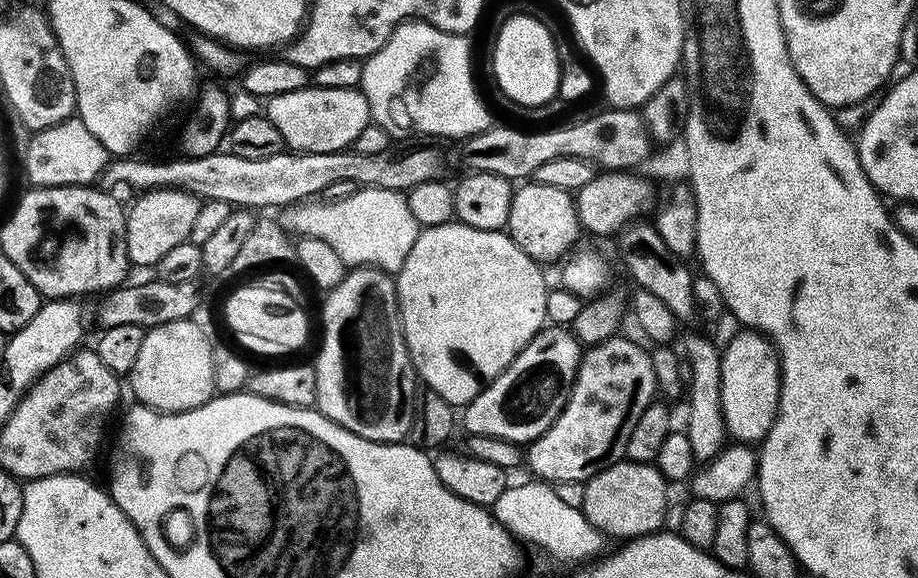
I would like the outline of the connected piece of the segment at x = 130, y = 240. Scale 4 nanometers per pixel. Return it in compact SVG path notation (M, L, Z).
M154 188L135 197L126 215L126 254L129 265L151 269L173 246L182 246L190 238L190 230L200 209L201 197L175 188Z

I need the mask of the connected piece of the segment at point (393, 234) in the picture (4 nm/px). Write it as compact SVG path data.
M360 186L356 193L341 201L304 202L288 214L289 229L297 228L301 237L313 236L330 242L345 266L375 266L393 274L406 262L406 254L410 254L410 246L414 246L421 229L414 214L410 214L407 195L381 188Z

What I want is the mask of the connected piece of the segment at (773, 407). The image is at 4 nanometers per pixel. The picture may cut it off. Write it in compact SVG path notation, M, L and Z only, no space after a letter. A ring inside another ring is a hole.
M740 330L728 345L723 345L721 355L721 410L727 435L749 446L763 441L776 420L779 405L780 357L776 348L764 333Z

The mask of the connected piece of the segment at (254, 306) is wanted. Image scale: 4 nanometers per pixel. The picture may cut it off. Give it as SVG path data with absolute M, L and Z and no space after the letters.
M257 282L229 294L224 304L224 320L229 330L236 332L242 347L253 348L264 356L288 356L308 340L308 316L304 310L304 304L294 302L282 290Z

